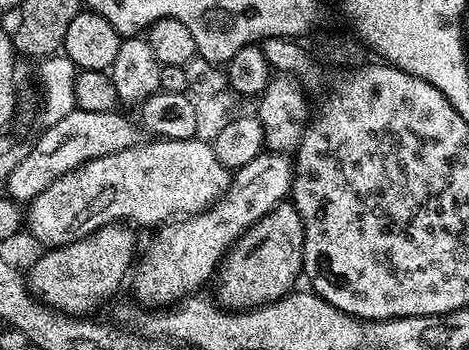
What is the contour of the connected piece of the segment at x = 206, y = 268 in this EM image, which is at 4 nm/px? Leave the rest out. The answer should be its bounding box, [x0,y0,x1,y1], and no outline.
[131,150,293,310]

